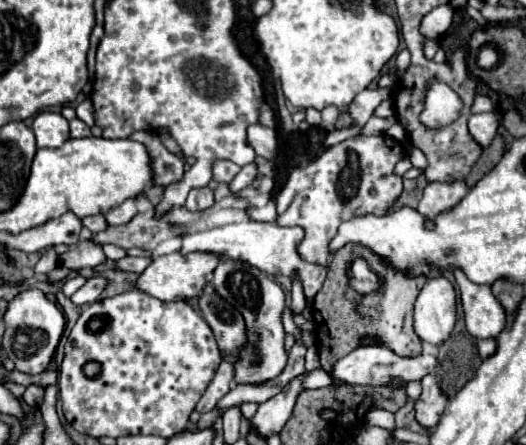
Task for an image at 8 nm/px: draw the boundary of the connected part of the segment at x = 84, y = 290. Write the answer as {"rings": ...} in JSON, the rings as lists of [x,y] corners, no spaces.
{"rings":[[[96,275],[96,277],[88,279],[70,299],[72,299],[74,305],[80,305],[80,307],[88,305],[88,303],[94,303],[96,299],[100,299],[100,293],[106,289],[106,285],[108,285],[108,281],[100,275]]]}

